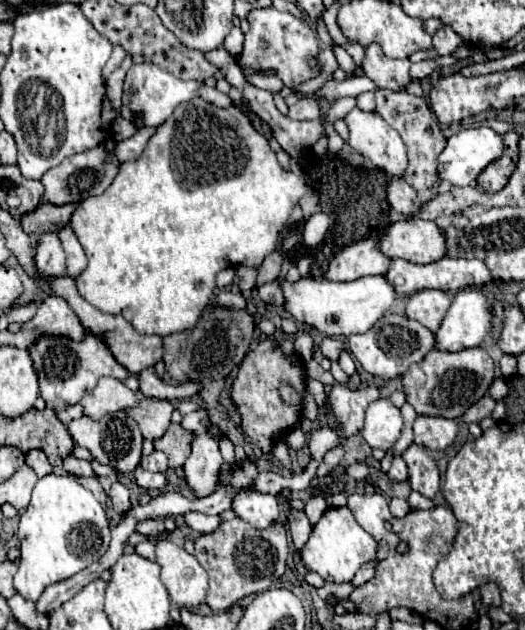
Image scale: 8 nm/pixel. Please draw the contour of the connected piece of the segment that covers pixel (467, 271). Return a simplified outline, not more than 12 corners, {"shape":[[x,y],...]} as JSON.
{"shape":[[391,259],[387,283],[399,295],[457,293],[493,281],[479,259],[409,263]]}

